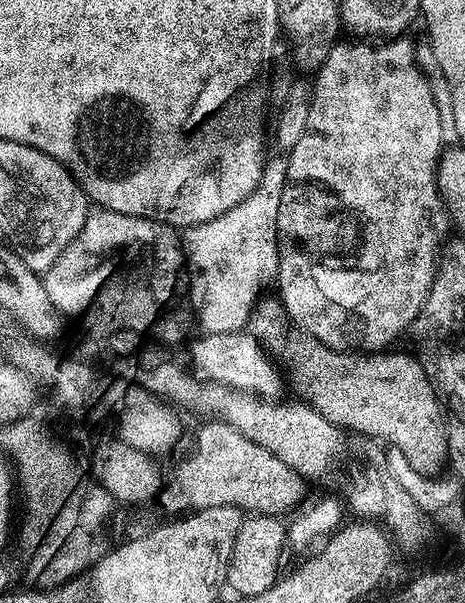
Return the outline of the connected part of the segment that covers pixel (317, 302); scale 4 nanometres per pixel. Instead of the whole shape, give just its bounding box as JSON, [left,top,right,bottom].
[277,37,449,353]

